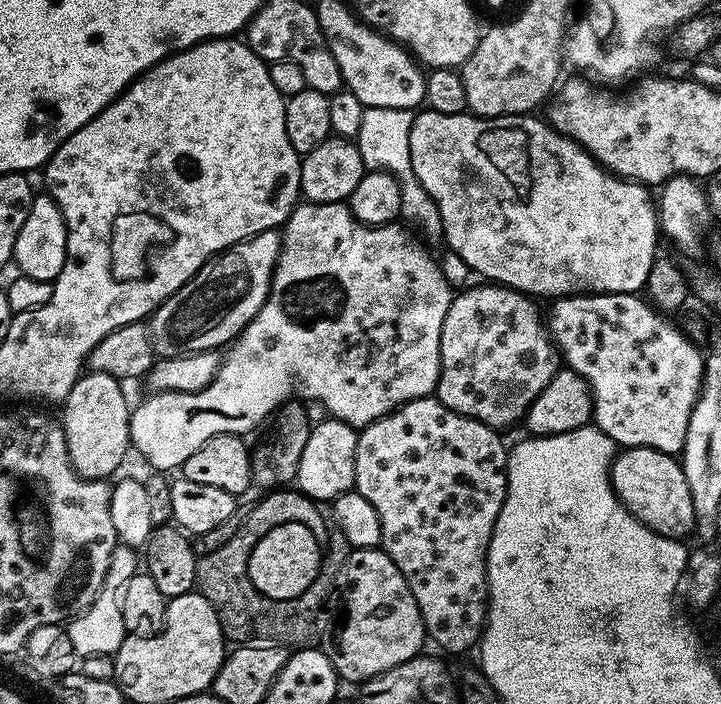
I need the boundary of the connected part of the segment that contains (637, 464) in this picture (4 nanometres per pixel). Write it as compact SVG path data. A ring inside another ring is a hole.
M624 448L612 461L610 479L612 491L626 511L652 532L679 541L693 535L694 504L681 461L676 456L667 456L653 448Z

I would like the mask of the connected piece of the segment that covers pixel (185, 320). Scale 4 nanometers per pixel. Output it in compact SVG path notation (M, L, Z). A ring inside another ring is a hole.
M279 231L260 232L206 261L194 274L194 278L190 278L190 282L183 284L156 307L147 321L153 351L162 358L184 356L188 352L213 351L223 347L220 345L224 343L227 345L235 341L240 331L255 318L266 302L272 285L272 271L276 269L276 259L280 256L281 239Z

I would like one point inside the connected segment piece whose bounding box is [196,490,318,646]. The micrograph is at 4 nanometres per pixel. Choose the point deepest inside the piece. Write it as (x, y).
(248, 617)

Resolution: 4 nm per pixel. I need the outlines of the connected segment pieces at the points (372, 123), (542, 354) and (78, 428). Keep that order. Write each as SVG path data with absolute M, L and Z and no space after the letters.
M365 108L362 116L361 129L354 137L355 145L362 156L365 169L369 171L388 171L399 182L402 190L401 217L405 220L416 220L424 232L425 241L429 244L440 244L443 241L441 230L441 215L437 204L414 173L413 162L410 159L409 130L413 125L415 113L411 110L392 108Z
M480 282L477 288L468 288L465 292L457 291L452 297L450 310L446 310L446 322L442 322L440 377L436 383L434 393L436 399L441 400L450 410L474 418L478 422L497 430L505 430L504 428L510 427L511 424L519 425L523 421L524 415L528 413L528 408L534 402L534 398L538 398L538 394L542 394L542 390L546 390L546 386L552 381L554 374L561 371L562 368L562 357L557 352L556 345L552 343L552 338L548 334L548 325L542 315L542 308L540 312L540 308L536 304L539 303L523 292L515 292L512 288L504 287L503 284L493 284L491 282Z
M85 371L74 382L74 390L62 405L62 423L66 434L66 450L74 470L86 480L102 480L130 452L130 403L124 397L125 385L110 374Z

